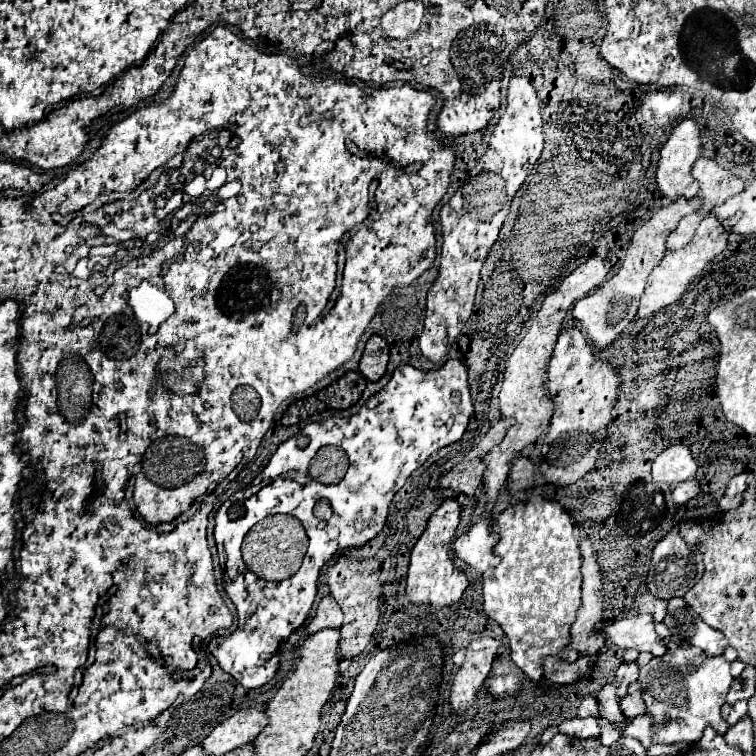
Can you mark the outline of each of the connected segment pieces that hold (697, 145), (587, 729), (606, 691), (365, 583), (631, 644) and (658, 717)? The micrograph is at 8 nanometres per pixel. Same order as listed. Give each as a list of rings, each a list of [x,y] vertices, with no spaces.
[[[682,120],[670,140],[660,150],[660,164],[656,172],[658,190],[670,198],[676,200],[680,196],[694,198],[698,192],[698,182],[692,178],[690,170],[696,158],[700,156],[702,138],[700,138],[700,126],[694,120]]]
[[[572,718],[558,724],[558,732],[576,736],[576,738],[600,736],[600,720],[598,718]]]
[[[606,684],[598,694],[596,694],[598,702],[600,702],[600,714],[602,718],[606,718],[608,722],[624,722],[628,720],[622,712],[620,712],[620,698],[616,694],[616,686],[614,684]]]
[[[340,556],[336,566],[332,566],[328,572],[328,588],[334,600],[342,606],[344,612],[344,624],[342,624],[342,640],[338,656],[340,660],[348,660],[358,656],[370,642],[378,618],[380,618],[380,594],[382,594],[382,582],[380,582],[380,562],[376,558],[370,560],[354,560],[352,556]]]
[[[638,614],[632,618],[624,618],[618,622],[612,622],[604,628],[604,634],[620,648],[624,650],[640,650],[650,652],[650,648],[660,642],[662,638],[654,630],[654,618],[652,614]]]
[[[692,646],[668,650],[664,656],[652,658],[650,664],[642,666],[638,682],[646,684],[642,698],[648,706],[648,714],[654,718],[654,744],[692,744],[700,740],[706,724],[712,724],[720,734],[724,734],[728,726],[720,716],[720,708],[726,702],[726,694],[732,686],[732,680],[734,678],[730,674],[730,662],[724,656],[704,656],[700,648]]]

